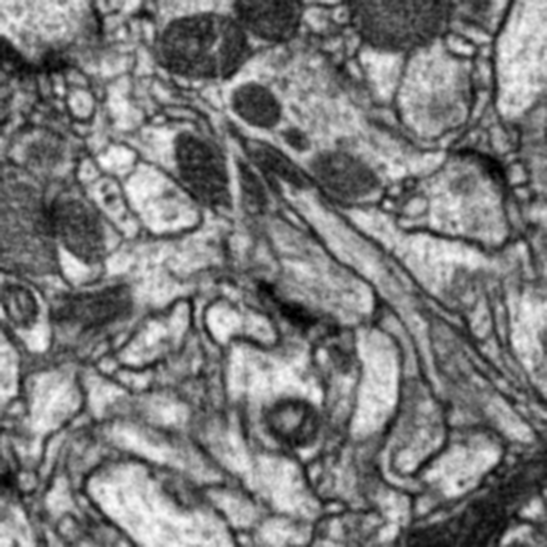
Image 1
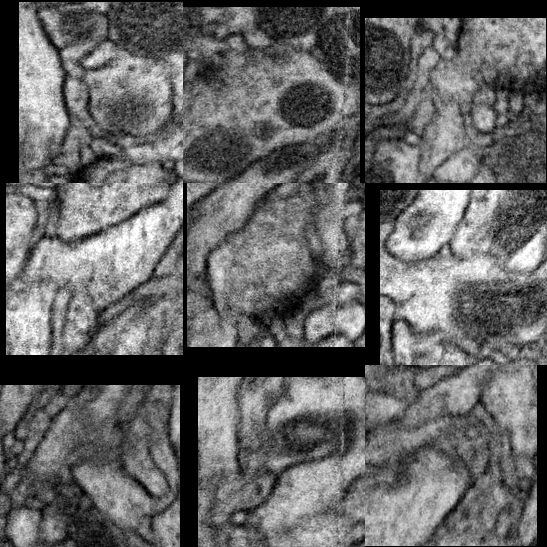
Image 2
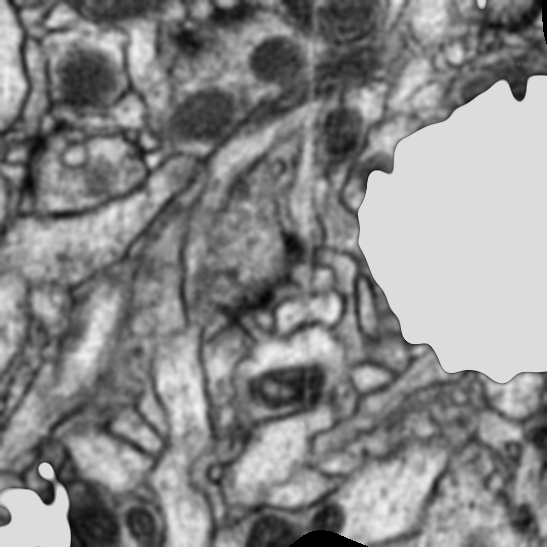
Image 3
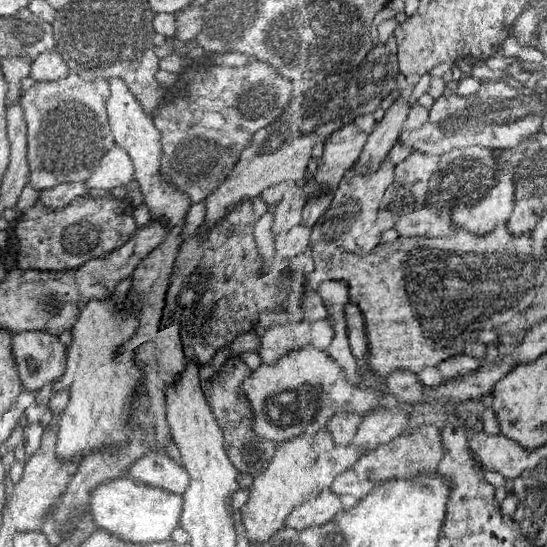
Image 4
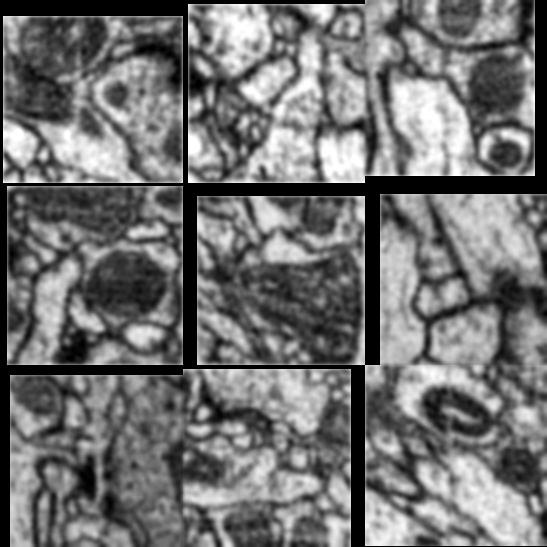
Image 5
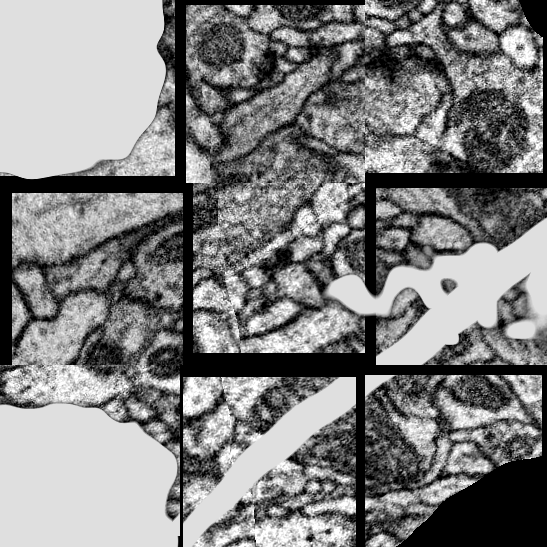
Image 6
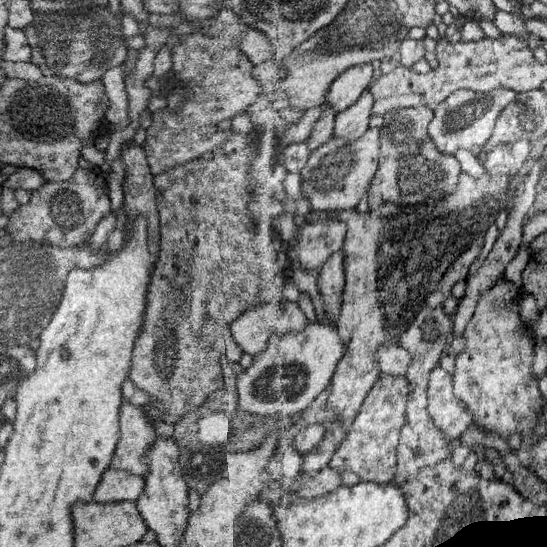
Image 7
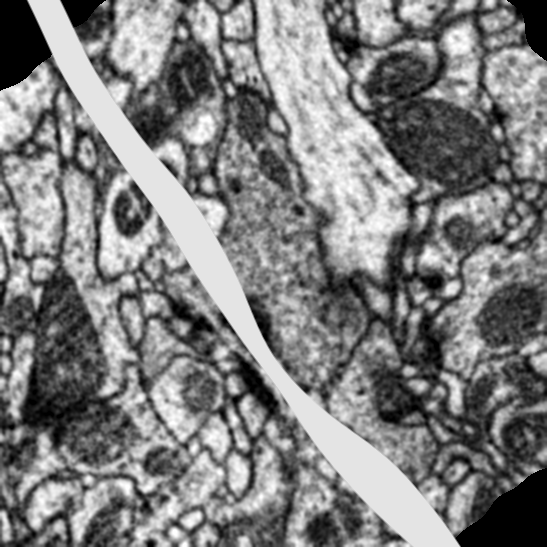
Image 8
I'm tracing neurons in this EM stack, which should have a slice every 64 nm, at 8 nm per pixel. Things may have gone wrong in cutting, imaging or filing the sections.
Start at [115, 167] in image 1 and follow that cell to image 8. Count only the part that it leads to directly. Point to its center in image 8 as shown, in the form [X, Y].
[206, 535]

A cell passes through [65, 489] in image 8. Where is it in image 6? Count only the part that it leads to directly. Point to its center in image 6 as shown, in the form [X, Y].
[465, 460]

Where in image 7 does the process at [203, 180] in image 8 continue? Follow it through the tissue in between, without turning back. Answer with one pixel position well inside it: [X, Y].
[234, 353]

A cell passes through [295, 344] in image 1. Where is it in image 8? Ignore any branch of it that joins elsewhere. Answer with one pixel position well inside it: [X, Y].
[131, 214]

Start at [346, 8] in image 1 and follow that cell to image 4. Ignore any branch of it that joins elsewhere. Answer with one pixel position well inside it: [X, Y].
[165, 24]

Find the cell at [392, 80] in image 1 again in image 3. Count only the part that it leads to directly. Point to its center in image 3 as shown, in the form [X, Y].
[150, 84]

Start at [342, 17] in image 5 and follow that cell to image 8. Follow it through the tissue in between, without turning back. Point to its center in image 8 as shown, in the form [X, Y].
[43, 269]

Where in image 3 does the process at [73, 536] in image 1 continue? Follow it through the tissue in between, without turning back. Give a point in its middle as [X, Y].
[484, 464]

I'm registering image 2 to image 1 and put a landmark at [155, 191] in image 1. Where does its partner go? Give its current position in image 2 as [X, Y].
[434, 207]

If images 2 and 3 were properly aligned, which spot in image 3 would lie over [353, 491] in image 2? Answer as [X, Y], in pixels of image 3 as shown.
[318, 445]

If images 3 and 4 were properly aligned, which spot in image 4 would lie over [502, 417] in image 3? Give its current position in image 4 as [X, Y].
[516, 445]

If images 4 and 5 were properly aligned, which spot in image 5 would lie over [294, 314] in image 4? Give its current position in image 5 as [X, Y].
[98, 506]

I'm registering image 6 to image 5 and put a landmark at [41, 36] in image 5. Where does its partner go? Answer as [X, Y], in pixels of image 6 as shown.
[507, 144]

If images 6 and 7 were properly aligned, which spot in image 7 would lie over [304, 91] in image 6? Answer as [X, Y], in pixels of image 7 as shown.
[136, 156]

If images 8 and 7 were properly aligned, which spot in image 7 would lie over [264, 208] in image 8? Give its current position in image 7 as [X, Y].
[196, 340]

